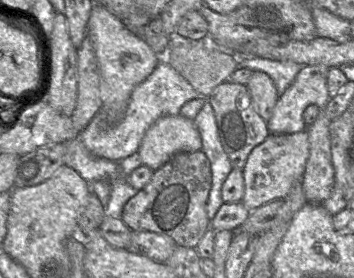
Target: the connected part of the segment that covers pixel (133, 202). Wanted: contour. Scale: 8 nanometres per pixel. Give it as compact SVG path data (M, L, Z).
M202 150L179 152L153 171L149 183L124 205L121 220L132 231L165 234L183 247L195 248L211 227L207 202L211 189L210 162Z

